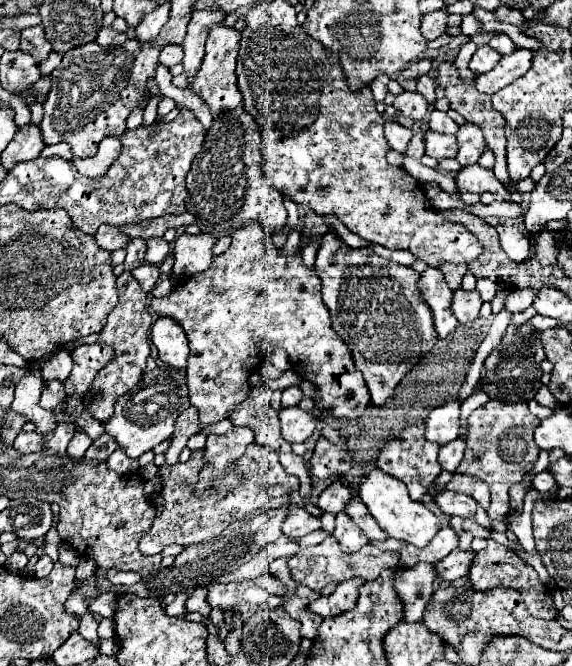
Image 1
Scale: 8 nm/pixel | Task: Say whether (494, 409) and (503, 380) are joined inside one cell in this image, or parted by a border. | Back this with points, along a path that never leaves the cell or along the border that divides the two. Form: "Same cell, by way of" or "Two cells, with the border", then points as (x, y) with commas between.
Two cells, with the border (490, 399), (504, 400), (508, 403), (515, 403), (518, 401), (527, 403)

